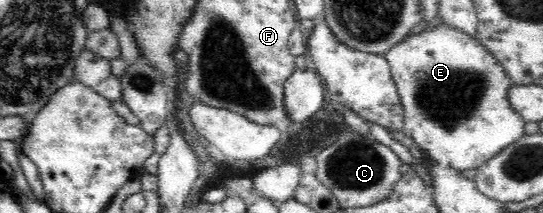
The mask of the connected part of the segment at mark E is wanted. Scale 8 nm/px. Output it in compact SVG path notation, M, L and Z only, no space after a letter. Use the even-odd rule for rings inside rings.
M432 24L419 33L408 35L405 40L390 48L385 53L385 57L392 69L392 77L396 82L396 88L400 94L403 107L422 107L422 111L426 111L426 115L422 115L422 119L418 119L418 115L414 115L414 131L410 131L410 137L415 141L416 152L430 155L430 157L426 157L430 165L450 163L450 167L458 167L458 171L476 169L485 164L491 157L494 157L499 151L512 143L516 143L525 135L524 124L526 121L512 109L508 99L508 90L510 86L514 85L511 77L508 77L508 74L503 70L502 64L475 37L447 25Z

